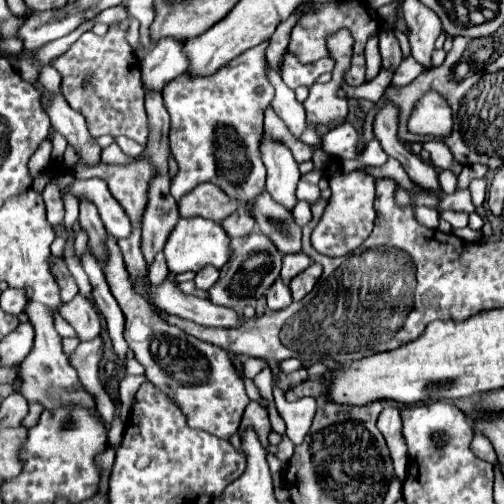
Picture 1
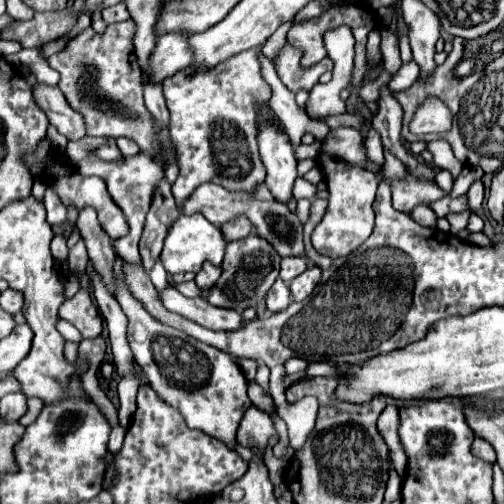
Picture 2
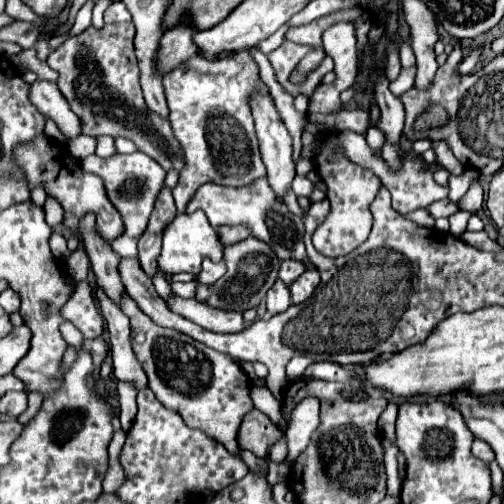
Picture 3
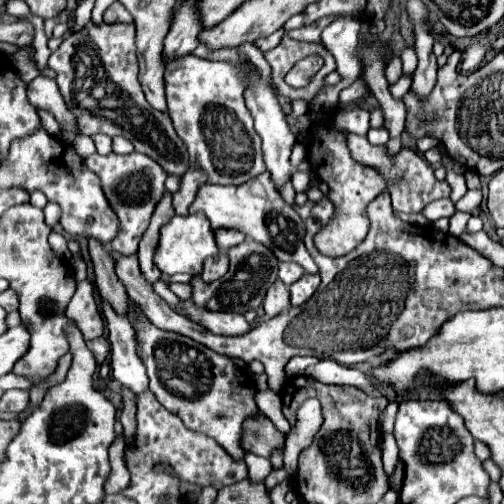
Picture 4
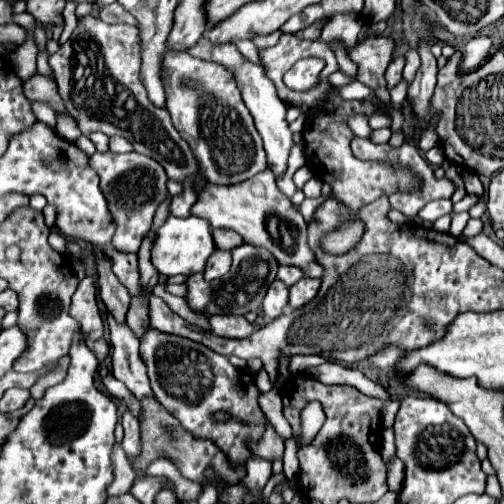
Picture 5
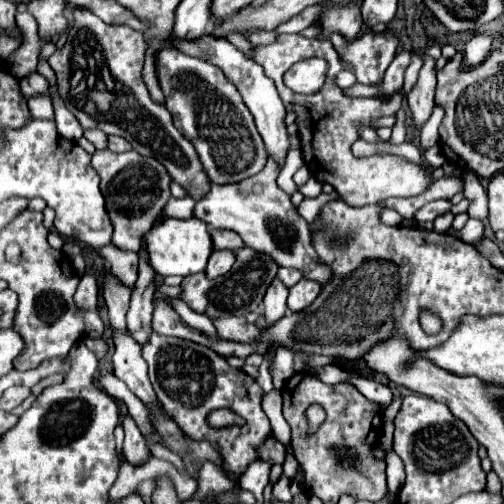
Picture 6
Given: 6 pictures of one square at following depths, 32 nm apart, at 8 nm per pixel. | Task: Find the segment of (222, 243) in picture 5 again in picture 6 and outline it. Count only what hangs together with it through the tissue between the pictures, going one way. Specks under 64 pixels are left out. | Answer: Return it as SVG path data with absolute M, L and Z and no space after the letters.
M212 230L212 242L216 250L238 250L240 246L244 246L244 242L240 240L240 236L236 236L236 232L230 230Z

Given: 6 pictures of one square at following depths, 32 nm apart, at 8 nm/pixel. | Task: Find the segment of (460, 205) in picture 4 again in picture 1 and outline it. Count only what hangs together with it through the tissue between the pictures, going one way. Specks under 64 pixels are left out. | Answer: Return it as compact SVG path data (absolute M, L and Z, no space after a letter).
M474 178L468 188L470 188L470 192L472 192L472 202L474 202L474 206L480 208L482 202L484 202L484 196L486 196L486 180L484 180L484 178Z

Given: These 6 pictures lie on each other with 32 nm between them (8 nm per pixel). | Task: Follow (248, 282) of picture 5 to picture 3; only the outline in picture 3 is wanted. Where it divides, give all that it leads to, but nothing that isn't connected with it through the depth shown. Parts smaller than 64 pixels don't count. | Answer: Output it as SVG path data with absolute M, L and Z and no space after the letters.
M248 236L246 240L236 242L232 246L226 246L224 250L226 250L226 256L224 256L226 274L212 286L198 286L196 298L222 310L244 312L248 308L256 308L278 278L280 258L272 252L272 248L268 248L268 244L264 244L262 240L256 240L254 236Z

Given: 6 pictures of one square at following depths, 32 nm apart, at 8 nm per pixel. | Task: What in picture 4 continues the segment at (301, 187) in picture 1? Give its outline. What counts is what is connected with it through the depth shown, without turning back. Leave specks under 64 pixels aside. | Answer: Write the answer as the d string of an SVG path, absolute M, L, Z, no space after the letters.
M296 172L292 176L292 186L296 192L306 192L310 188L310 172Z

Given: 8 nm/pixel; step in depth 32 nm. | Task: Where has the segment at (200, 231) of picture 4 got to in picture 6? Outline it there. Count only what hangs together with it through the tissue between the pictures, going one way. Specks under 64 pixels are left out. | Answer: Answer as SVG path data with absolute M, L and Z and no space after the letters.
M164 218L164 222L156 224L146 236L144 242L148 244L148 254L150 254L150 264L160 276L190 276L204 272L206 262L214 250L212 238L208 224L200 218L188 218L188 220L178 220L178 218Z

